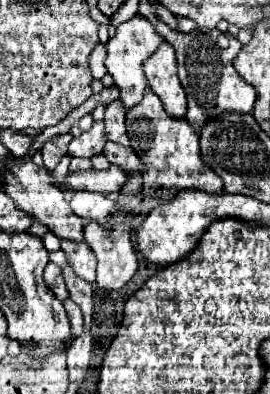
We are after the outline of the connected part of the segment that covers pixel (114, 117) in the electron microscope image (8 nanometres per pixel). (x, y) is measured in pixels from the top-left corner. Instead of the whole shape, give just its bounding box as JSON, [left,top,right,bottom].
[105,99,129,145]

